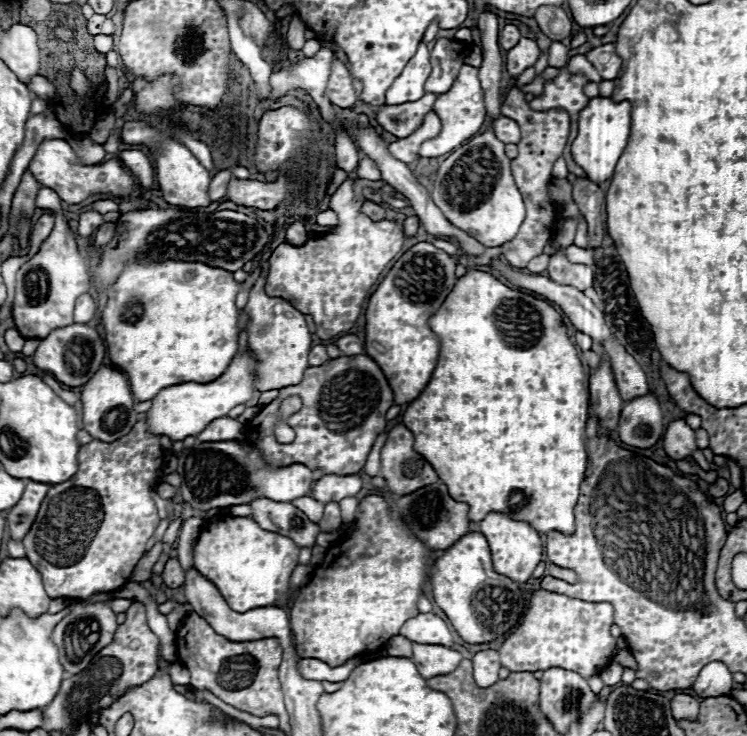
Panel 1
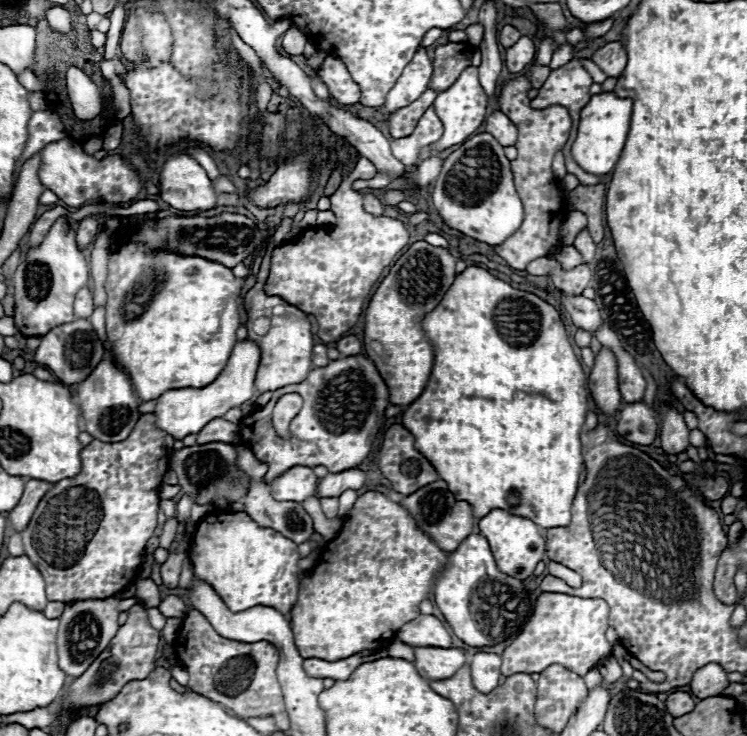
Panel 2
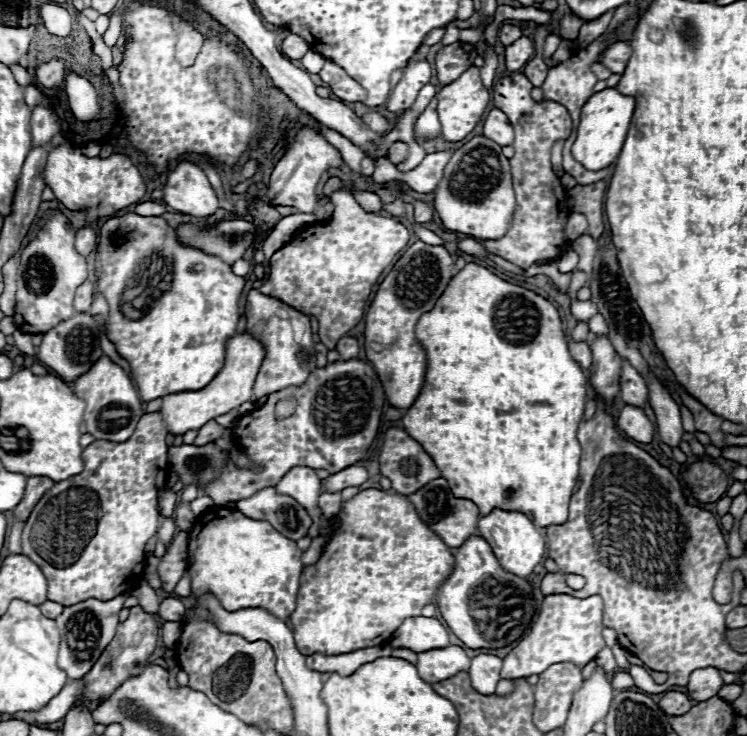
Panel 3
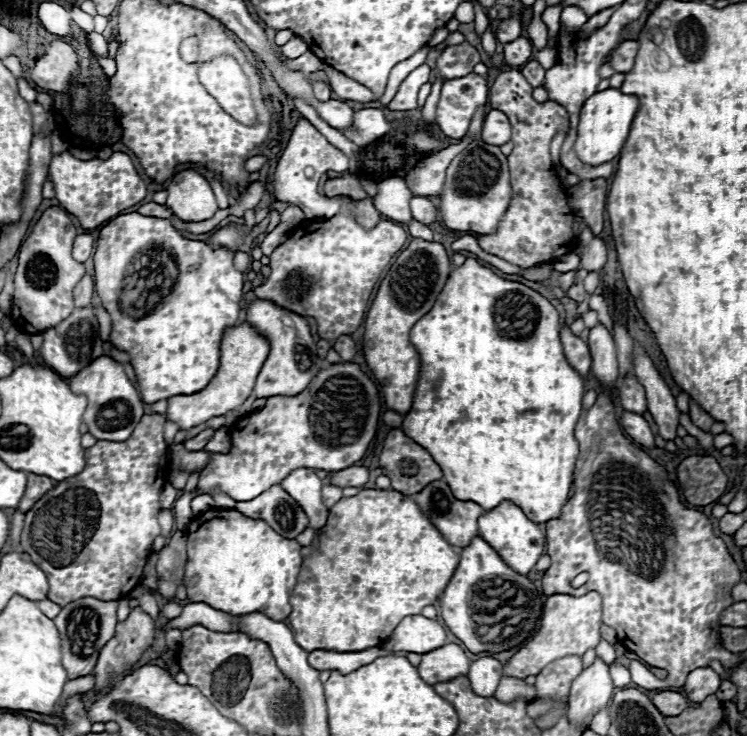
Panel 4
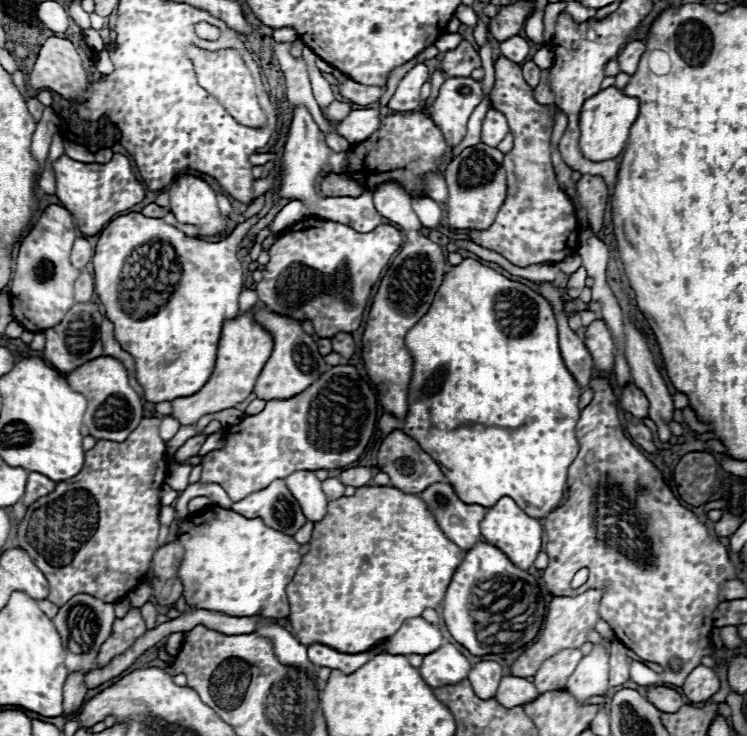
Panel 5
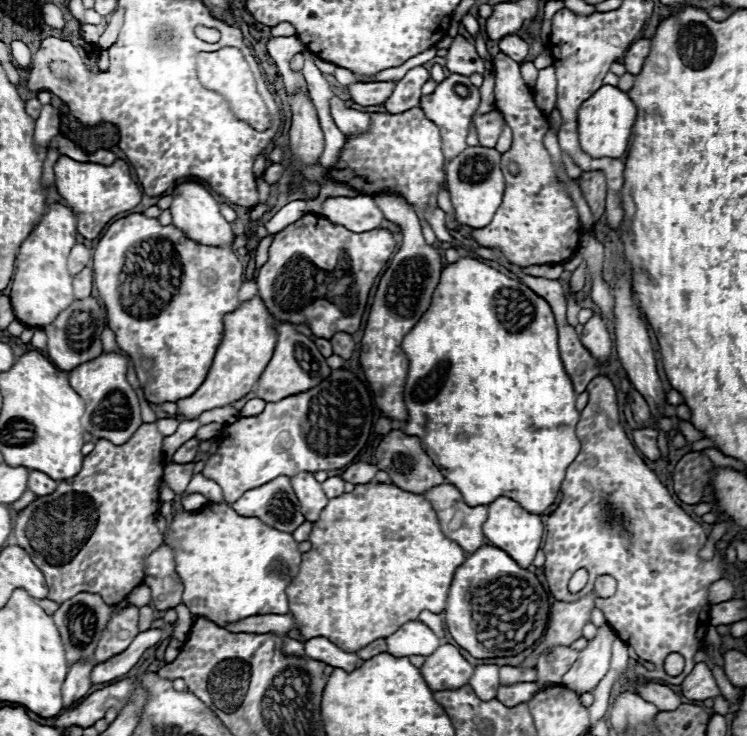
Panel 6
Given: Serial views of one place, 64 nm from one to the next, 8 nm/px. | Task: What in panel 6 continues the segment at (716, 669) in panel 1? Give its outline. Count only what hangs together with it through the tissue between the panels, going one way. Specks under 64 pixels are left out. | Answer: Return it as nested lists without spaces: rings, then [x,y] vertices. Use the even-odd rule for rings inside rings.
[[[698,662],[694,666],[694,670],[686,676],[680,688],[682,688],[682,694],[690,700],[708,700],[720,694],[720,688],[716,686],[714,676],[704,662]]]

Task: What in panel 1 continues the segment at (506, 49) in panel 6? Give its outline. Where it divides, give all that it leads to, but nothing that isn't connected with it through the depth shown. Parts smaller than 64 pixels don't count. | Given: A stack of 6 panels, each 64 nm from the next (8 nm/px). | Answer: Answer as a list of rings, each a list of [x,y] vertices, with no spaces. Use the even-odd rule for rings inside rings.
[[[520,38],[520,42],[508,50],[508,60],[506,60],[506,70],[510,72],[510,76],[520,76],[526,68],[534,66],[534,62],[540,56],[540,48],[534,40],[530,38]]]

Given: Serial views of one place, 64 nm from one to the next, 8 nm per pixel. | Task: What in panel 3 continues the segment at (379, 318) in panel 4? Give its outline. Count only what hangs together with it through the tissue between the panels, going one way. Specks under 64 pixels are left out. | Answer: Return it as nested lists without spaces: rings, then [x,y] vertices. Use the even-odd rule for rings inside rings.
[[[414,242],[400,256],[400,260],[390,270],[390,274],[382,280],[382,284],[380,284],[380,288],[378,288],[378,292],[376,292],[370,308],[368,308],[366,332],[364,332],[366,358],[374,366],[376,374],[378,374],[378,378],[386,390],[386,398],[388,398],[390,406],[394,406],[394,408],[402,408],[402,410],[410,408],[414,404],[414,398],[420,394],[424,374],[426,374],[426,352],[422,350],[422,346],[418,344],[418,340],[414,336],[414,326],[422,314],[426,314],[434,308],[436,300],[442,296],[442,292],[446,290],[452,276],[454,276],[454,260],[446,252],[444,246],[430,246],[424,242]],[[374,344],[378,344],[380,350],[374,350]]]

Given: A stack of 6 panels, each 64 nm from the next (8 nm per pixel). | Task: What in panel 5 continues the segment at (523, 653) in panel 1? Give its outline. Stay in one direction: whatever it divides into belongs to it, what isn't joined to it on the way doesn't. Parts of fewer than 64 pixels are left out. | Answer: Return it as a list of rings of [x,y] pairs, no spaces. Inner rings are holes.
[[[588,590],[576,598],[564,598],[564,596],[556,596],[552,598],[550,606],[548,606],[548,614],[546,614],[546,622],[538,634],[538,638],[532,642],[530,650],[526,650],[510,668],[514,676],[526,678],[526,676],[534,676],[538,666],[554,656],[558,650],[566,650],[566,648],[580,648],[586,642],[586,634],[590,628],[594,628],[596,620],[598,620],[598,602],[602,598],[600,590]]]

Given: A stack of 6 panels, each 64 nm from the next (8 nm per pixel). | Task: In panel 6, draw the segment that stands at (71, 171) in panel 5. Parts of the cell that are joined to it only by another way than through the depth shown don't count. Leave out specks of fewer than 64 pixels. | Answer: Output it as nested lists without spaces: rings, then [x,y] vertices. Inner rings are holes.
[[[60,156],[54,164],[56,188],[58,194],[68,202],[68,206],[78,212],[78,232],[86,240],[94,240],[106,228],[106,224],[120,212],[126,212],[140,204],[142,190],[132,180],[130,168],[124,160],[116,160],[112,166],[92,164],[92,162],[76,162],[68,156]]]

